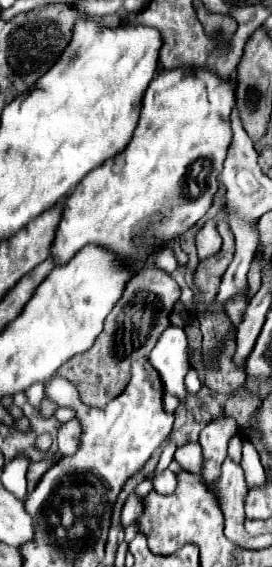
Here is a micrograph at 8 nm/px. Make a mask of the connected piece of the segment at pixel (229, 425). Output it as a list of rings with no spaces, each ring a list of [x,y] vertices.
[[[220,417],[210,421],[200,433],[200,445],[204,453],[204,477],[212,483],[220,475],[220,465],[226,459],[228,441],[238,433],[238,423],[232,417]]]

